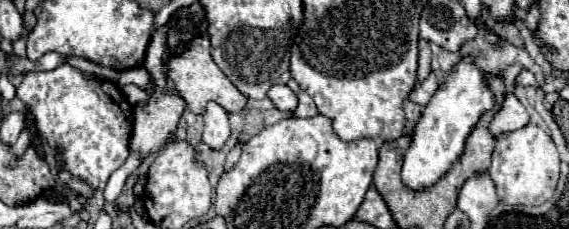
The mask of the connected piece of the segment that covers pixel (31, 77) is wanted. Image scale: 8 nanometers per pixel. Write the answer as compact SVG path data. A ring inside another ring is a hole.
M59 66L51 72L27 72L21 86L17 88L17 96L29 106L29 110L35 116L35 126L39 134L43 134L49 142L51 148L61 146L63 148L63 160L65 160L65 170L71 174L83 178L97 190L105 190L105 184L109 176L125 164L129 156L129 138L133 130L133 112L131 104L116 85L105 82L103 85L94 85L94 79L85 80L79 76L81 72L75 70L73 66Z

